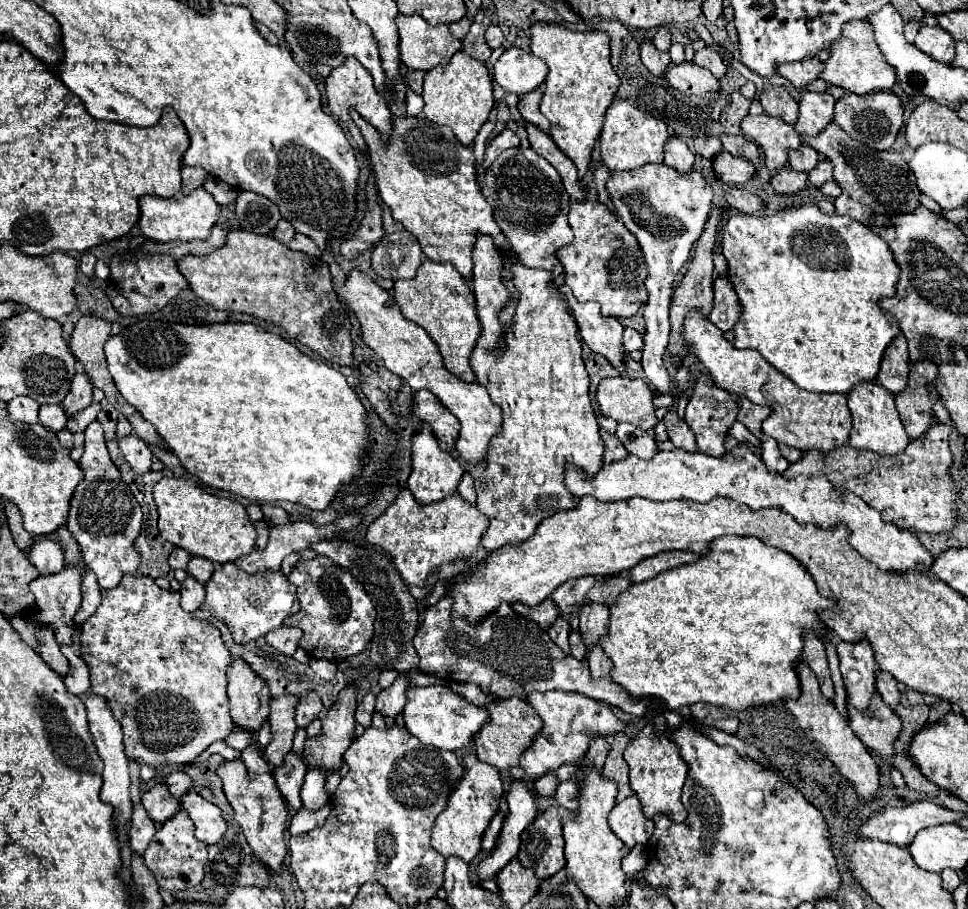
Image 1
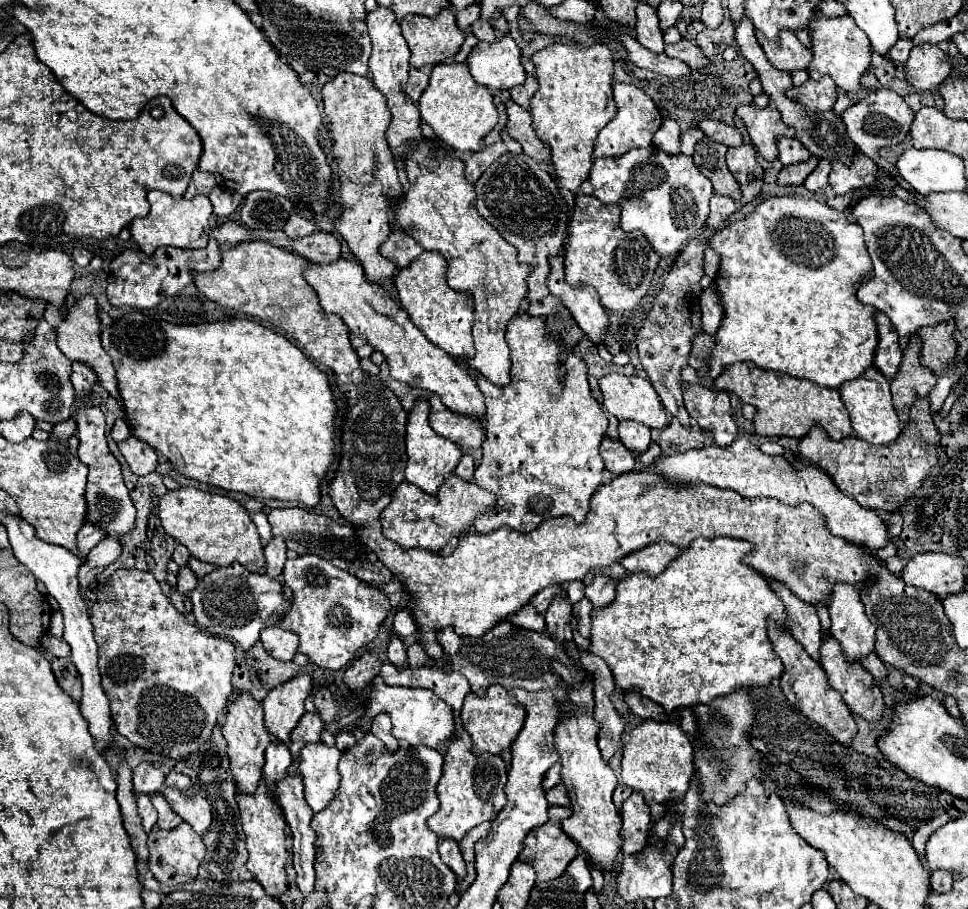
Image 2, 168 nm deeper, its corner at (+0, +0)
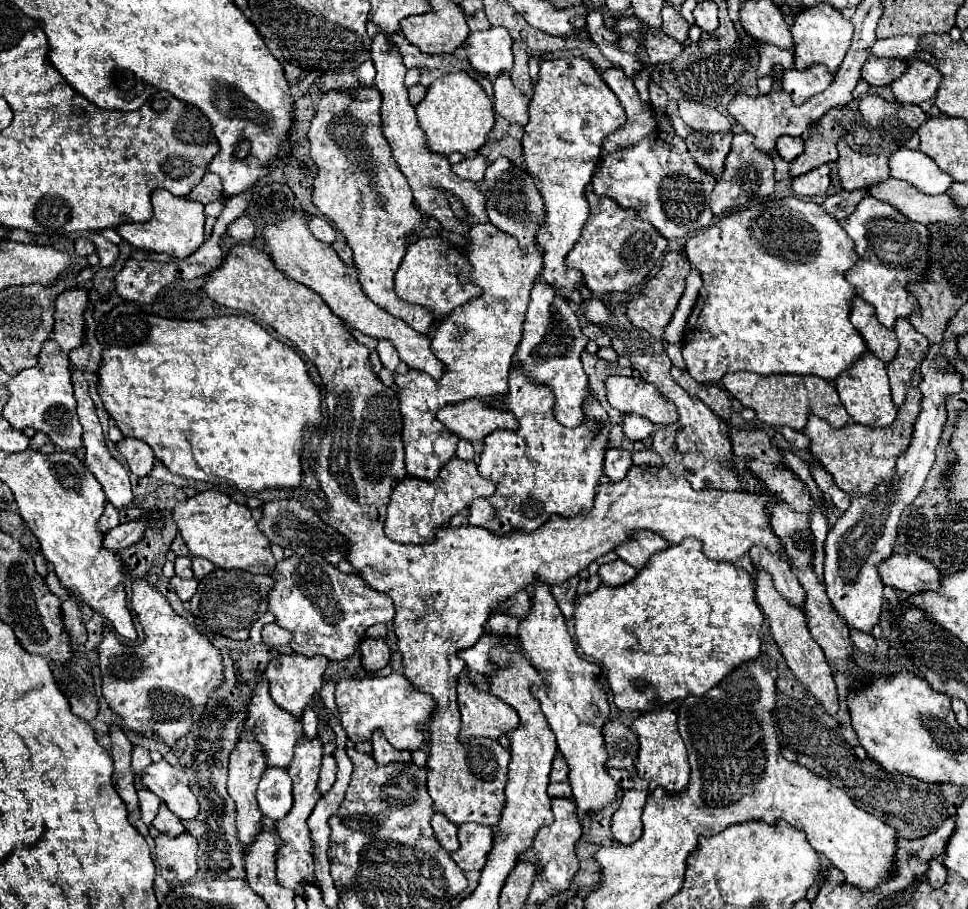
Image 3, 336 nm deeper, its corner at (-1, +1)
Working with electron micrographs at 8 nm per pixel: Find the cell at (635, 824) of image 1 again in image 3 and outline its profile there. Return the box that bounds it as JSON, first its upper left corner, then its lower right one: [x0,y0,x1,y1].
[612,789,648,845]

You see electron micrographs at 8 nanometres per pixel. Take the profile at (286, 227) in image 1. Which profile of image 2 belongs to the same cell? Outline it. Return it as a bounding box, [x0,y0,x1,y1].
[285,214,317,238]

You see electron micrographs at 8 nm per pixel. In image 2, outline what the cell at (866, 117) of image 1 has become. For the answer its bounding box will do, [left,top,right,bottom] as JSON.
[841,90,915,164]

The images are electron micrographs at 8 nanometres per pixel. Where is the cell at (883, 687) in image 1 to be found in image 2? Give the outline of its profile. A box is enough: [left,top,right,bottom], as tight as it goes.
[861,652,887,680]

